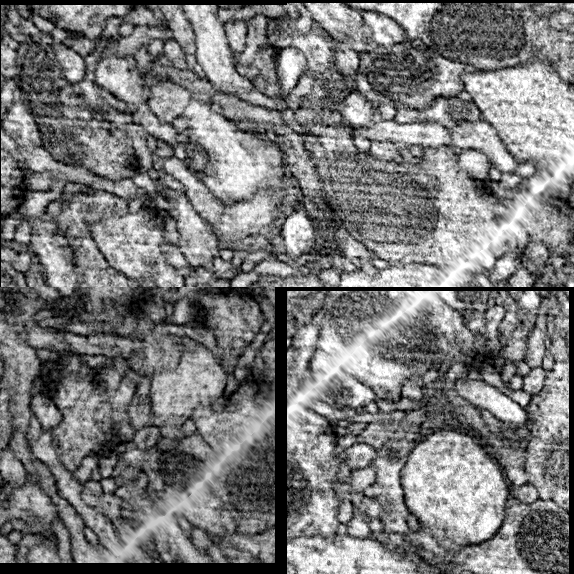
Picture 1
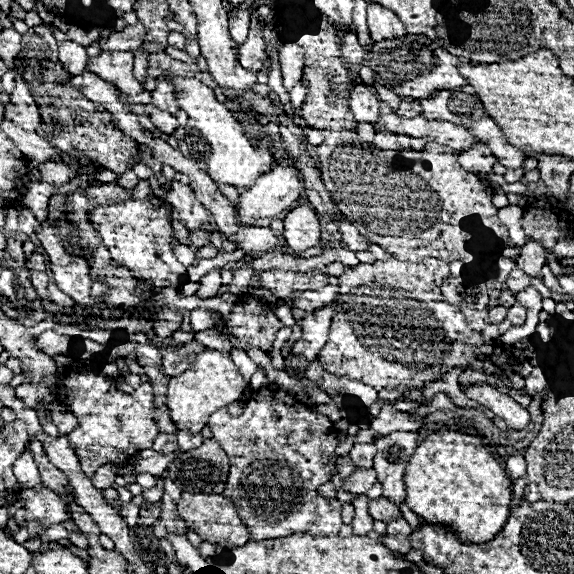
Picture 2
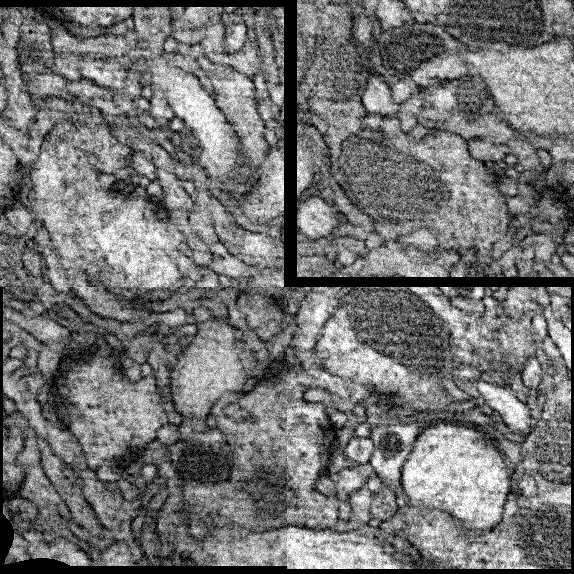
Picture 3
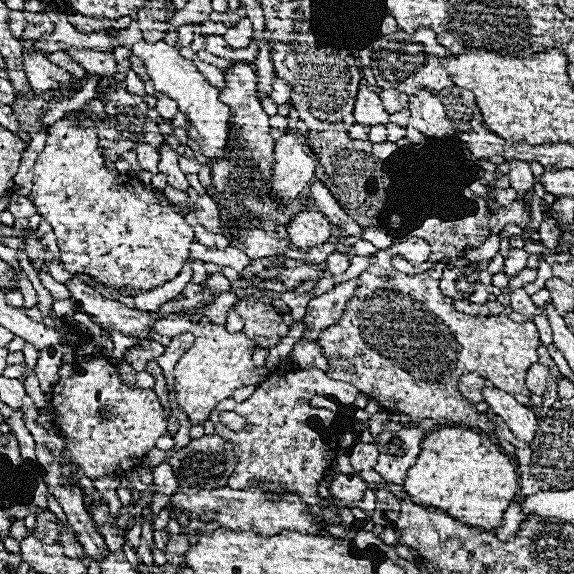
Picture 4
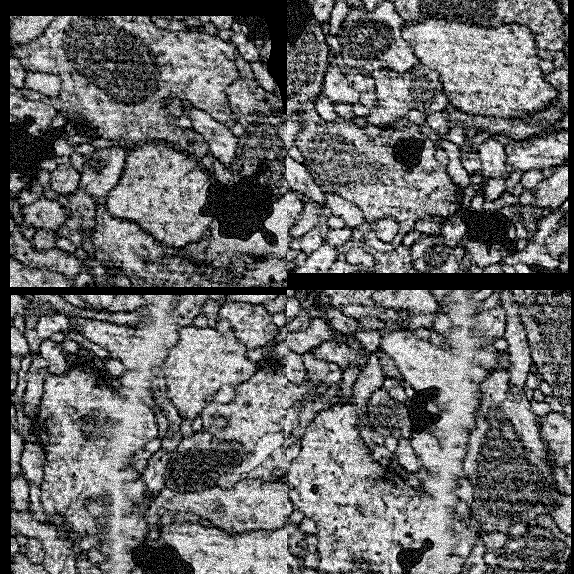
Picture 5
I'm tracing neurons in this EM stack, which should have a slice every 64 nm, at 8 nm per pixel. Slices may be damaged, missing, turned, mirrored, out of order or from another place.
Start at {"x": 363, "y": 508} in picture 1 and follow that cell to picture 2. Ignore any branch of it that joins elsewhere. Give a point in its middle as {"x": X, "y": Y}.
{"x": 386, "y": 511}

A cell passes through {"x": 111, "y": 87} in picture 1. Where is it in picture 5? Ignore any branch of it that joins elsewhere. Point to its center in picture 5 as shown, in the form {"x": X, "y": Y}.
{"x": 340, "y": 354}

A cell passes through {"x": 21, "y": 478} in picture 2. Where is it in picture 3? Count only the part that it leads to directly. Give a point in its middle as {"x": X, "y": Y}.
{"x": 30, "y": 458}

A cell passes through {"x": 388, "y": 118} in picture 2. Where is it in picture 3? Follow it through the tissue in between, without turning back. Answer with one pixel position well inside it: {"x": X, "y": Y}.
{"x": 487, "y": 128}

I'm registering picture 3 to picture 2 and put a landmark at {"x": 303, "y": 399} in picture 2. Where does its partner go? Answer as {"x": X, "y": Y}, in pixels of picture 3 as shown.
{"x": 299, "y": 393}

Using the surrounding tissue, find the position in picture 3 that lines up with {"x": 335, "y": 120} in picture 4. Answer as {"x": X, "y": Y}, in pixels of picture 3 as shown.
{"x": 345, "y": 110}

